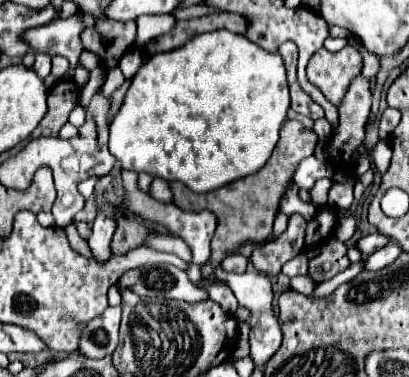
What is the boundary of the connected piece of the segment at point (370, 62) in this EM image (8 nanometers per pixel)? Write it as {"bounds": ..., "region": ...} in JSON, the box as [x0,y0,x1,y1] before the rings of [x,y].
{"bounds":[347,37,380,78],"region":[[[352,37],[347,39],[347,43],[354,45],[363,58],[363,68],[361,74],[366,78],[375,78],[379,71],[380,63],[378,57],[368,52],[360,43],[352,41]]]}

